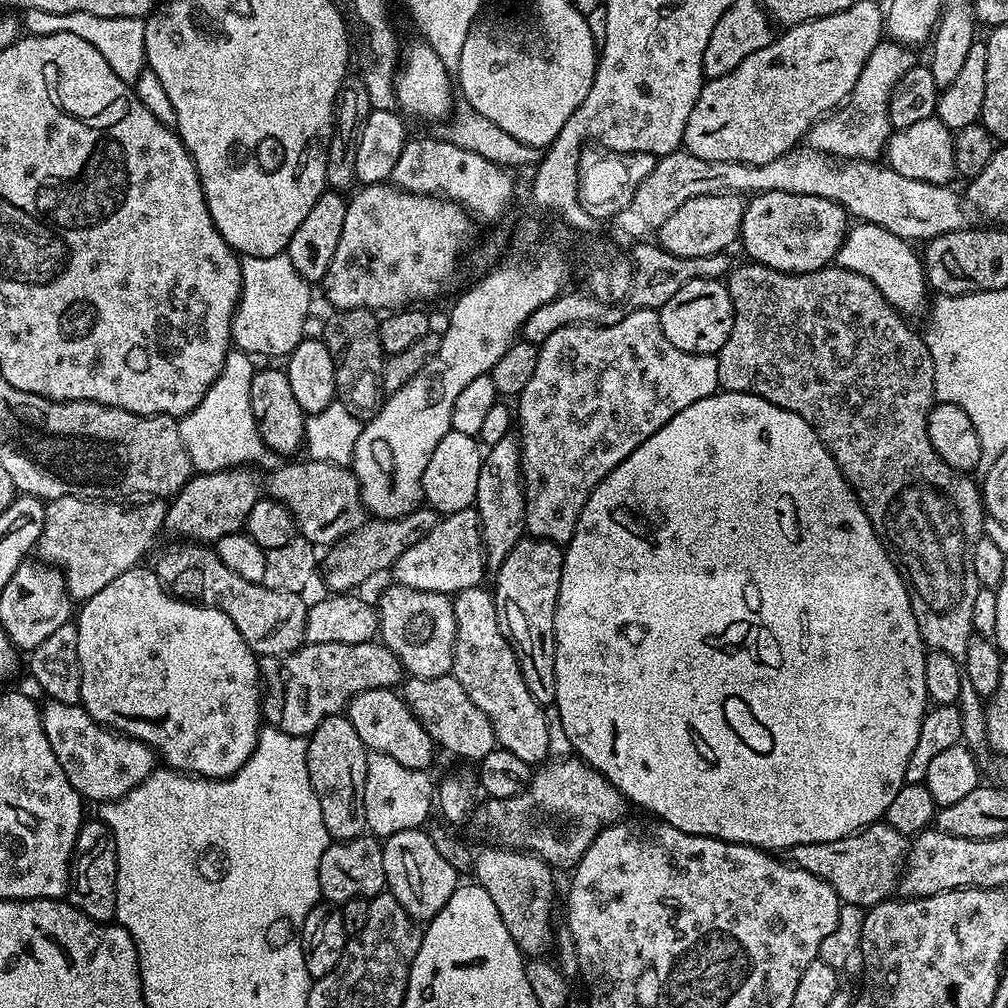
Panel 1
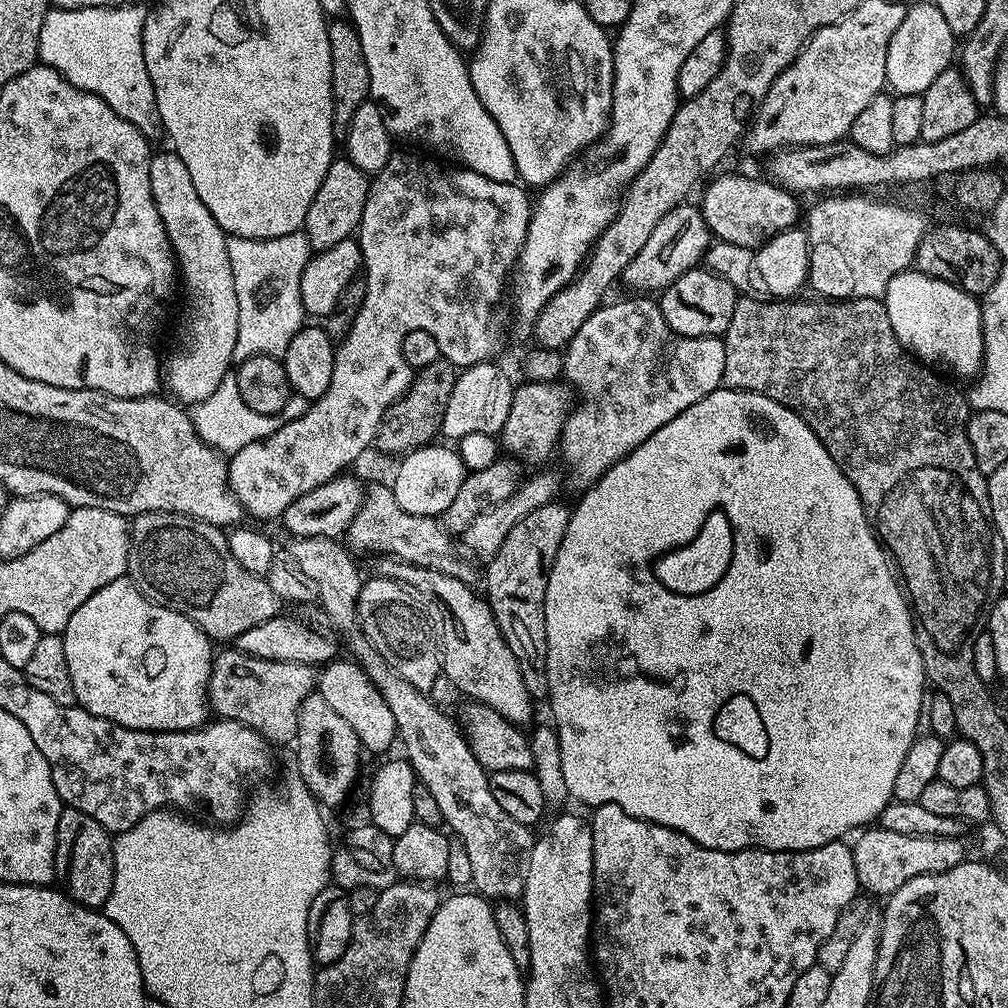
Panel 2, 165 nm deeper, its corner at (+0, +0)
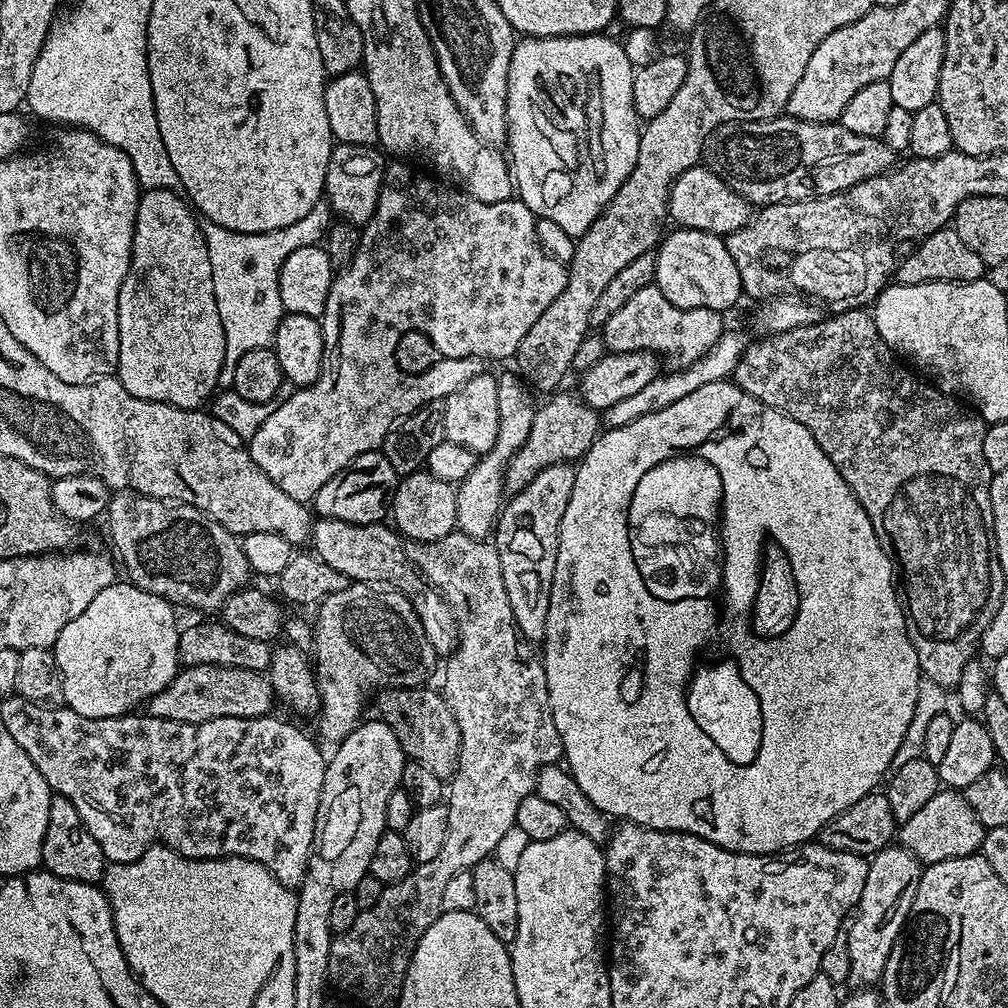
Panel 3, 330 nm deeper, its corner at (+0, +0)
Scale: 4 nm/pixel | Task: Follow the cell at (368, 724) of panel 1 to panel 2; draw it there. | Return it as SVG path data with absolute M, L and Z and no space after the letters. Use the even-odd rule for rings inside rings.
M337 658L321 667L318 672L318 695L326 698L334 711L345 720L358 734L358 742L365 753L384 752L393 743L397 743L394 714L390 714L390 706L386 706L386 698L366 673L352 658Z

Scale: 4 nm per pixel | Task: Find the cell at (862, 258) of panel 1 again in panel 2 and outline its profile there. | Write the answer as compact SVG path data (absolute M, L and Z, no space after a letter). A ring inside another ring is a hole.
M909 270L890 278L882 297L898 342L915 359L929 365L945 364L956 376L975 377L984 363L981 301L950 282Z

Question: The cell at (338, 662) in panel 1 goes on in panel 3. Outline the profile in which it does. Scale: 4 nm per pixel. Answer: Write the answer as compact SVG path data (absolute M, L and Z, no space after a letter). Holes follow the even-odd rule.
M184 666L158 694L149 698L147 715L183 724L201 724L214 718L258 718L273 711L274 693L267 675L245 668Z

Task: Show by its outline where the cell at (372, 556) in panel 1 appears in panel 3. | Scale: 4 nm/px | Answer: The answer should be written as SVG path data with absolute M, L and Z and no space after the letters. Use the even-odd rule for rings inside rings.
M565 390L549 395L548 400L537 407L529 437L519 450L510 458L504 470L505 493L515 494L530 486L530 482L546 466L579 461L590 450L590 446L602 431L602 416L591 408L579 395L572 396Z

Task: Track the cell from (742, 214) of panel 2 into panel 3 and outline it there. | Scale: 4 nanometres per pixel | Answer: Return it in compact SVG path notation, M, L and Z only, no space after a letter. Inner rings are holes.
M697 166L686 170L672 184L668 199L668 214L682 228L706 230L715 236L726 237L731 232L746 226L754 215L753 205L742 198L718 174L714 174L707 166Z

